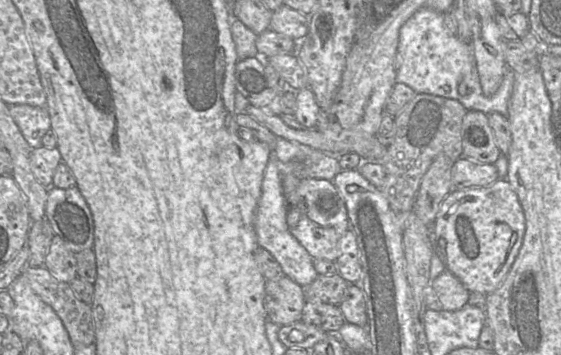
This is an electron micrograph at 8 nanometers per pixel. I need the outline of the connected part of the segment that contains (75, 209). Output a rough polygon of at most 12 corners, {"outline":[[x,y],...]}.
{"outline":[[76,186],[48,188],[45,218],[67,250],[93,247]]}

